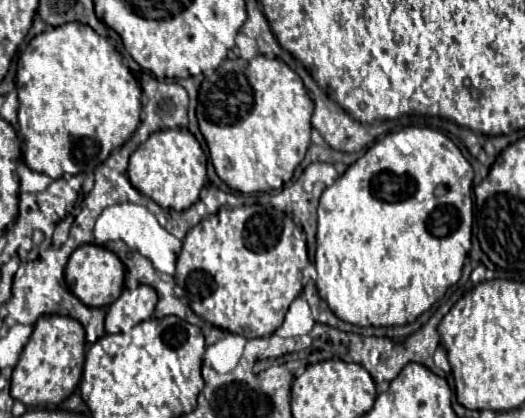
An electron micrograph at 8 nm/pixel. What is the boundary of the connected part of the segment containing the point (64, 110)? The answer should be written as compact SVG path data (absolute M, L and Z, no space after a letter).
M83 23L51 27L29 41L17 61L17 93L19 131L25 139L25 163L51 179L97 169L113 149L121 147L135 133L141 119L141 87L137 79L125 67L121 55Z

